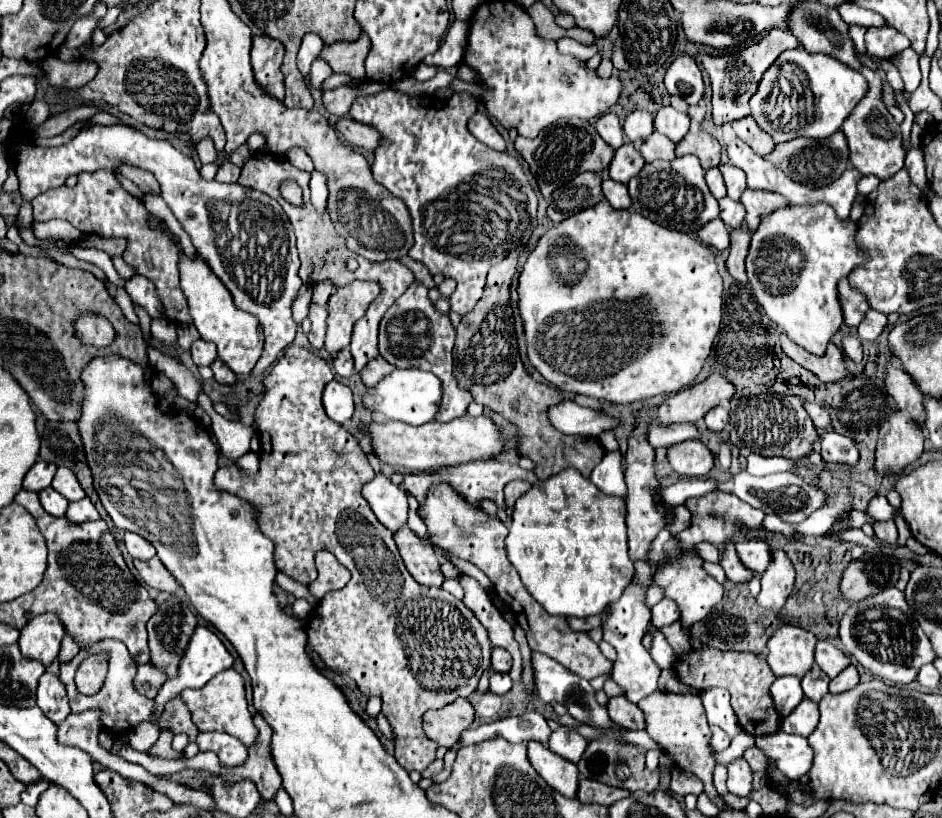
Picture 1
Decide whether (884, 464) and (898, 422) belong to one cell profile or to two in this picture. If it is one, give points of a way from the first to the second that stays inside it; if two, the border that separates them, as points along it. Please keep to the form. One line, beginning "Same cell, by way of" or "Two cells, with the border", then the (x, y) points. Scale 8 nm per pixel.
Same cell, by way of (905, 442)

